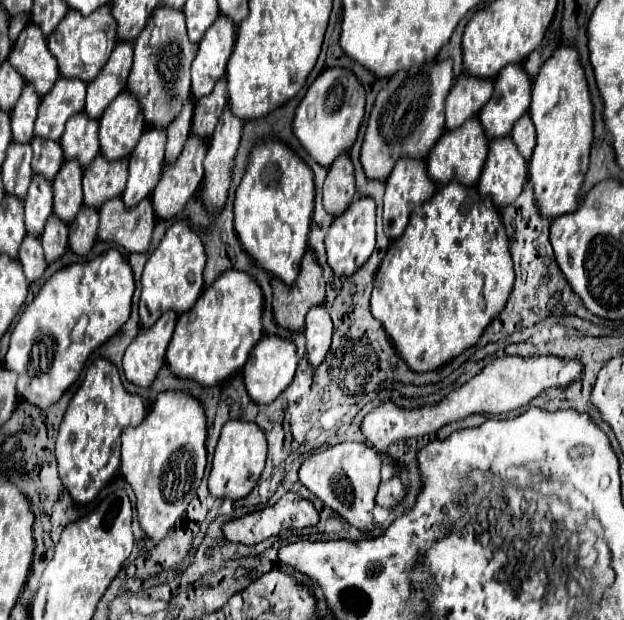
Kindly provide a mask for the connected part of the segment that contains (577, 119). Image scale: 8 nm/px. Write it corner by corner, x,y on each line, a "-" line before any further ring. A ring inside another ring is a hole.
560,46
548,58
532,86
530,118
536,126
536,148
528,162
528,178
534,186
534,200
540,214
556,218
572,212
580,204
580,190
588,170
592,144
592,102
578,52
572,46

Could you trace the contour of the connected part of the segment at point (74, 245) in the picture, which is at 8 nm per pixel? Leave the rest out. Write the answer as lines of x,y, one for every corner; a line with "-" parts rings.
82,206
74,222
70,224
68,242
70,242
72,252
86,256
96,242
96,230
98,230
98,210

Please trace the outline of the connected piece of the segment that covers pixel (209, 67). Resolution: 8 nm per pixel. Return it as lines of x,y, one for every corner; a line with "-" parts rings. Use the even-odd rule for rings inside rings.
220,16
202,36
198,54
192,62
192,96
198,100
212,92
214,84
224,76
228,56
234,48
234,26

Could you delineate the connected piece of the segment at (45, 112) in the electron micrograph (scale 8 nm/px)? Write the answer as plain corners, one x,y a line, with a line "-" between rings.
56,80
54,88
42,96
38,118
36,118
36,136
42,140
58,142
64,134
64,124
70,116
84,110
86,84
80,80

